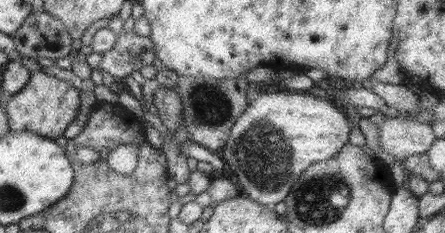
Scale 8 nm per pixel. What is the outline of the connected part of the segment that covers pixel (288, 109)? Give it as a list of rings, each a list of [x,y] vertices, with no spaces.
[[[277,92],[253,98],[232,126],[220,155],[249,198],[274,206],[286,200],[289,190],[285,186],[292,186],[307,166],[333,158],[348,143],[352,128],[340,108],[309,92]]]

